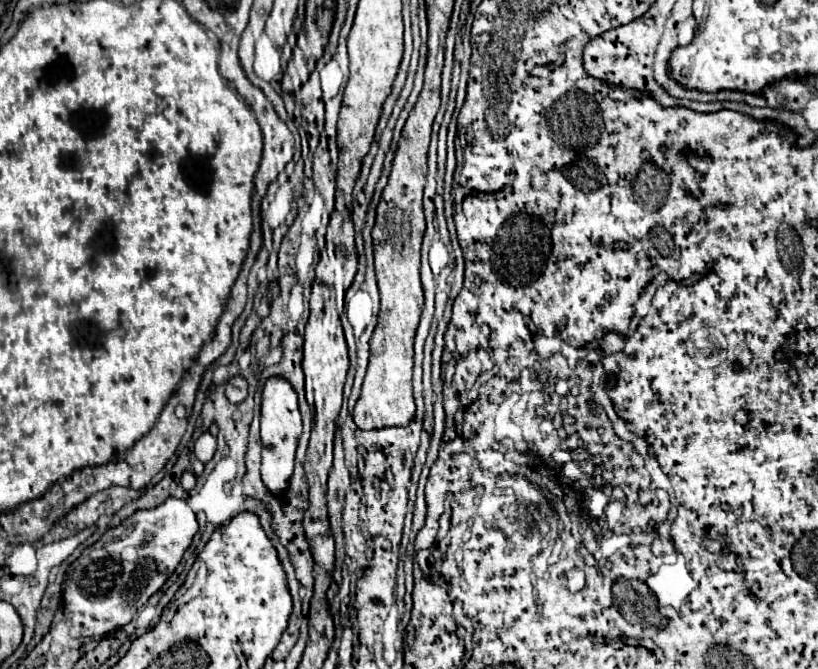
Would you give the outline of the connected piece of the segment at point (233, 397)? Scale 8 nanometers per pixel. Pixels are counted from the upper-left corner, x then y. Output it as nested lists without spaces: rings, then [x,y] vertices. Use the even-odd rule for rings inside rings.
[[[231,377],[227,381],[227,387],[225,387],[225,397],[231,401],[231,403],[241,403],[248,395],[248,383],[241,377]]]

